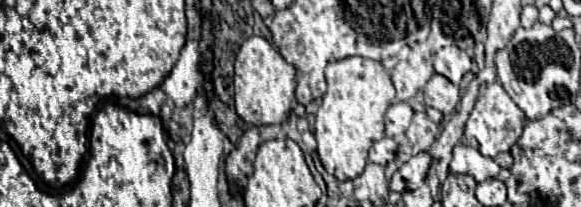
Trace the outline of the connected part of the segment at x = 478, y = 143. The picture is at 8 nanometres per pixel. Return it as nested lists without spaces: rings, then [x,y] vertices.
[[[498,82],[484,84],[480,88],[476,106],[466,122],[463,141],[474,148],[477,147],[486,156],[496,156],[500,152],[508,152],[512,144],[516,144],[520,132],[524,130],[524,124],[526,124],[524,112],[512,102],[512,98],[504,92],[504,88]]]

